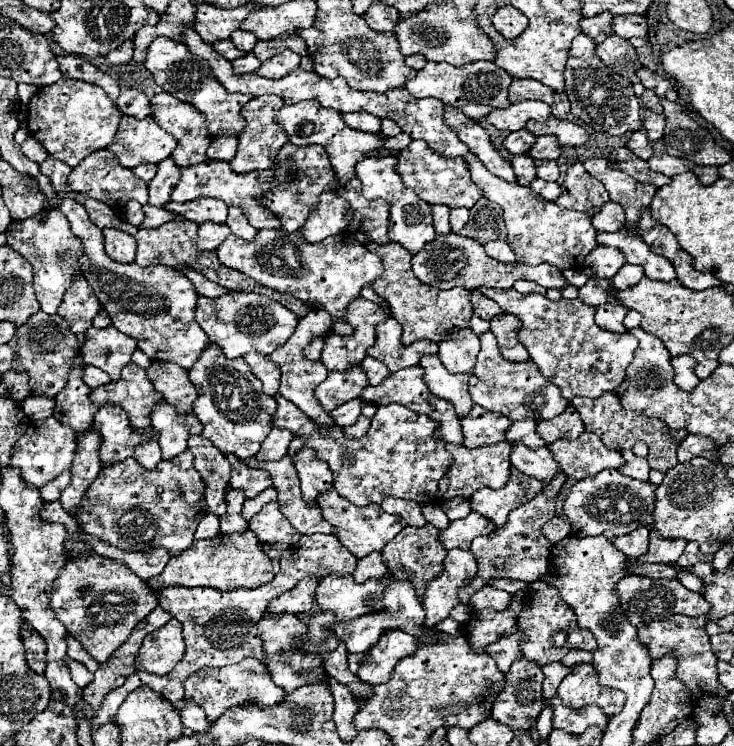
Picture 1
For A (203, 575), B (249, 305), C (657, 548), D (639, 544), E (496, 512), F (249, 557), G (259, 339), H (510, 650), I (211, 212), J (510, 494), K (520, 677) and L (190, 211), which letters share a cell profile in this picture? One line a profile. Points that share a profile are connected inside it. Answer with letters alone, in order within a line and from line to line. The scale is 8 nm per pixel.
A F
B G
C
D
E J
H
I L
K

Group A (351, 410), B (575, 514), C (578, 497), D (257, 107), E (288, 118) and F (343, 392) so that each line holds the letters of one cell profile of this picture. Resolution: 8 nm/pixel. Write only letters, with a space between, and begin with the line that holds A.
A
B C
D
E
F

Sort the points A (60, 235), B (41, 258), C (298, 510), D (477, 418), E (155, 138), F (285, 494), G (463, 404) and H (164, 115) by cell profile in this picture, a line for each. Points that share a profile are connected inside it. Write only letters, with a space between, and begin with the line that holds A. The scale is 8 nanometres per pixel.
A B
C F
D
E
G
H

